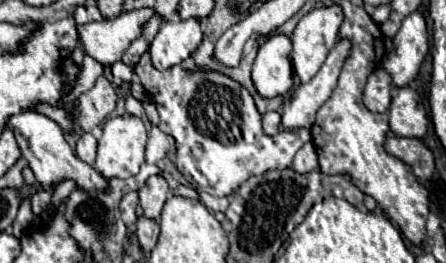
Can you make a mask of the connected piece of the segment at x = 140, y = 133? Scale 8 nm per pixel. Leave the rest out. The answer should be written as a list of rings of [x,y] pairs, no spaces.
[[[115,116],[107,120],[103,126],[103,136],[99,140],[95,168],[99,174],[107,178],[129,178],[139,172],[139,166],[145,162],[145,144],[147,144],[147,128],[137,116]]]

